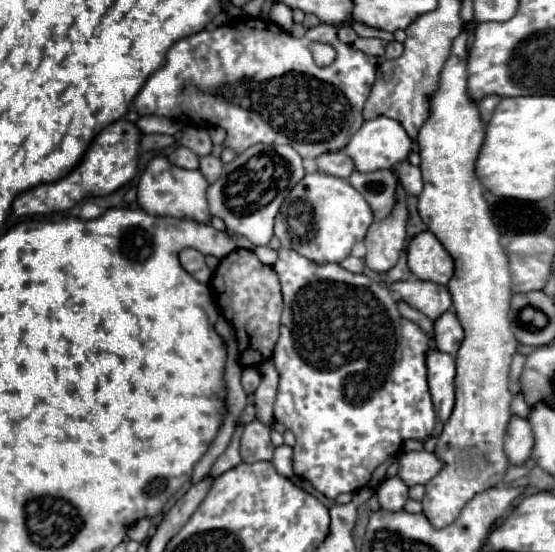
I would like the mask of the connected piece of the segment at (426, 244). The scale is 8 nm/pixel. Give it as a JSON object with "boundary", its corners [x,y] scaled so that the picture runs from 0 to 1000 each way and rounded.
{"boundary":[[[775,418],[753,422],[739,437],[735,484],[753,505],[789,516],[804,516],[818,498],[818,469]]]}

